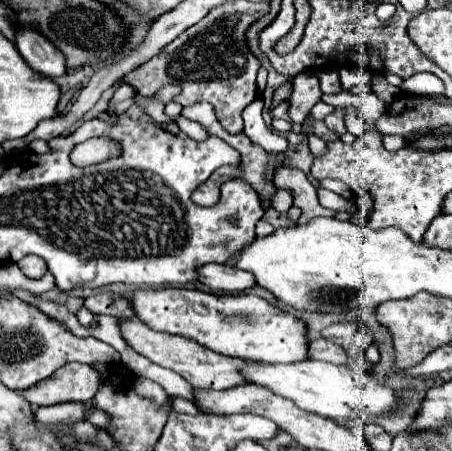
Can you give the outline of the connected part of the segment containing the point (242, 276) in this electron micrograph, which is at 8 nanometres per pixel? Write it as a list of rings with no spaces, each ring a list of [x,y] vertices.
[[[208,263],[204,267],[198,267],[196,275],[200,283],[208,285],[214,291],[234,293],[234,291],[250,289],[254,285],[254,277],[248,271],[236,269],[226,263]]]

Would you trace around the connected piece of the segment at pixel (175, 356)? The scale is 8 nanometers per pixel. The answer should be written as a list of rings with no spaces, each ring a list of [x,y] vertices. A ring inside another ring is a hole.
[[[138,317],[134,319],[120,319],[120,333],[126,339],[126,343],[140,355],[148,357],[150,361],[154,361],[160,367],[172,369],[178,375],[184,375],[184,379],[188,379],[188,383],[192,387],[200,387],[200,389],[228,389],[228,387],[236,387],[244,383],[244,377],[238,373],[242,361],[234,359],[234,357],[224,357],[220,353],[214,353],[212,349],[194,343],[192,339],[184,339],[184,337],[176,337],[170,333],[160,333],[150,329],[148,325],[144,325]]]

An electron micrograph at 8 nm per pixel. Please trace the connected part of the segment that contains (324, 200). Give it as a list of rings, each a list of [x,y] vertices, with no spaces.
[[[318,189],[318,199],[320,199],[320,205],[326,207],[326,209],[332,209],[332,211],[346,211],[348,207],[348,201],[328,189]]]

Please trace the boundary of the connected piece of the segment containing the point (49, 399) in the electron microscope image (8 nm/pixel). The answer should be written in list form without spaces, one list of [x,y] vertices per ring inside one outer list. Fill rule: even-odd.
[[[68,363],[50,379],[22,391],[20,395],[34,405],[54,405],[64,401],[88,403],[100,387],[100,373],[92,365]]]

